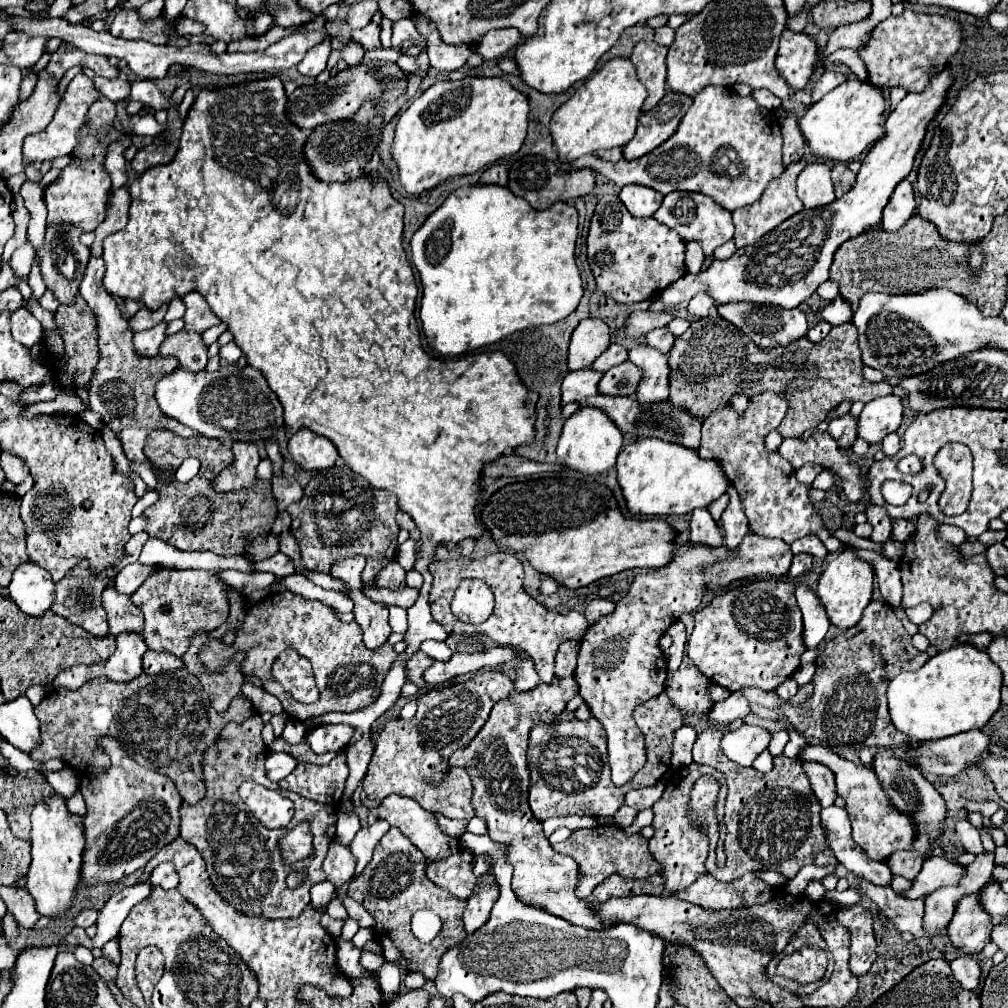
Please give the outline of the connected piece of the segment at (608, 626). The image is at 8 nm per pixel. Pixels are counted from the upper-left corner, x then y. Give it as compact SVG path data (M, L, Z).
M748 530L734 550L726 546L712 548L706 544L682 542L676 546L672 560L666 566L634 576L628 594L616 602L616 610L602 616L600 622L586 630L580 642L574 678L592 716L598 718L606 730L608 762L616 786L628 782L646 762L644 736L636 726L634 710L664 692L668 670L658 638L682 614L694 612L706 590L726 588L742 578L780 578L788 572L792 558L790 544L778 538L762 538L752 534L752 530Z

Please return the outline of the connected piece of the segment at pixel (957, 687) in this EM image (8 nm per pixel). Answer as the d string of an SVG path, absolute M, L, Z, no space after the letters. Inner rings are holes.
M970 644L938 652L920 670L900 672L888 684L892 724L914 742L938 740L972 728L982 728L1000 706L1002 674L986 652Z

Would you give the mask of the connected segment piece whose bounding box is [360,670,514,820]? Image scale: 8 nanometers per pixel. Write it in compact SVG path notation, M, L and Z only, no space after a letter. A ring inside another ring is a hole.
M488 670L476 672L474 678L452 684L440 692L432 690L416 698L418 712L412 722L390 720L376 738L376 748L368 764L368 772L360 784L362 804L376 806L390 794L400 794L416 800L424 810L438 812L446 818L472 818L472 782L462 768L448 768L448 758L454 750L464 748L472 736L484 726L492 706L504 700L514 690L506 672Z

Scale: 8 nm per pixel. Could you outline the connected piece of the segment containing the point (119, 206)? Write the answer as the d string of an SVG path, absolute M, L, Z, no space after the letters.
M118 188L118 190L112 190L110 198L108 198L108 204L106 204L106 218L104 222L94 230L94 244L90 246L90 254L92 256L102 256L102 240L116 232L116 230L122 230L128 222L128 208L130 208L130 194L126 188Z

